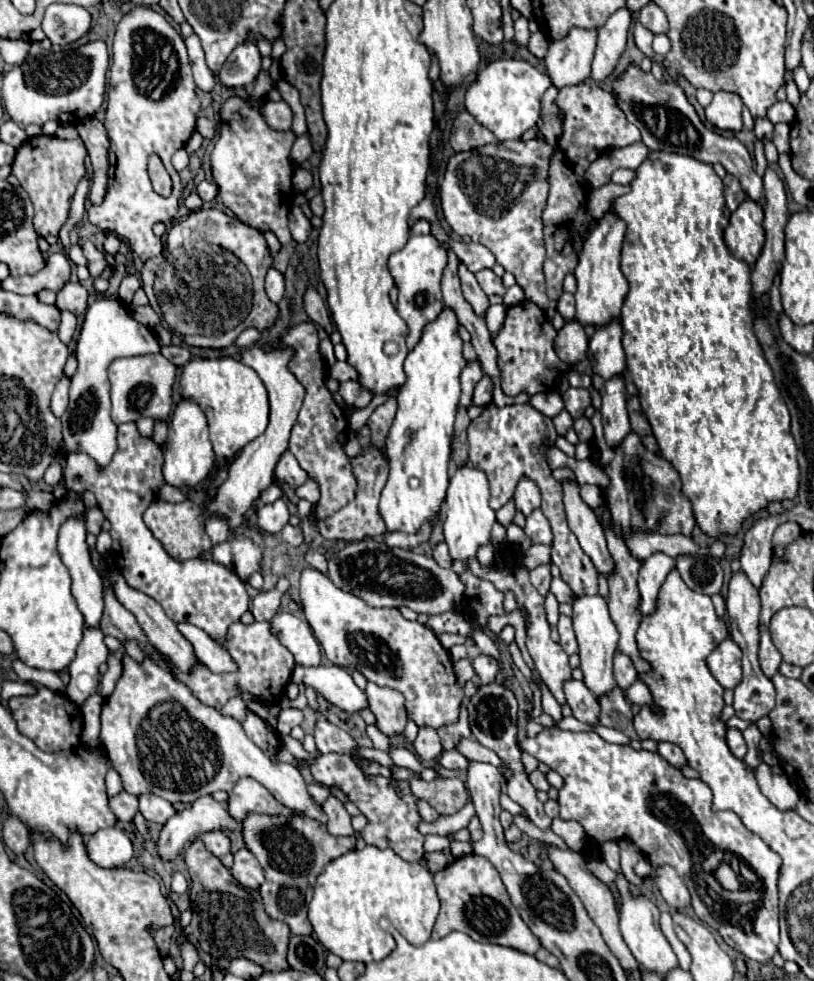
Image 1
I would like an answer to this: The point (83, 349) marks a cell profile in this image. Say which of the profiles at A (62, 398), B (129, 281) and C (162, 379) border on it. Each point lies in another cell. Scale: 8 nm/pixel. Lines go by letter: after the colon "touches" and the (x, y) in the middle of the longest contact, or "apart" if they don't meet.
A: touches (68, 396)
B: touches (121, 300)
C: touches (109, 381)

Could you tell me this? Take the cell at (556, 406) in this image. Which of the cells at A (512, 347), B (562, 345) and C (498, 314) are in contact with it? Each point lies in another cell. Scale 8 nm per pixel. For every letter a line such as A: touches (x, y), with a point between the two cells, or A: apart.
A: touches (545, 391)
B: apart
C: apart

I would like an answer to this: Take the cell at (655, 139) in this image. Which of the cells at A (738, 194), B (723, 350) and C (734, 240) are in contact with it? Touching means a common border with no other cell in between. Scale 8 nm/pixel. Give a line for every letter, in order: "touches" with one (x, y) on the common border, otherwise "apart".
A: touches (739, 182)
B: touches (683, 154)
C: touches (753, 199)

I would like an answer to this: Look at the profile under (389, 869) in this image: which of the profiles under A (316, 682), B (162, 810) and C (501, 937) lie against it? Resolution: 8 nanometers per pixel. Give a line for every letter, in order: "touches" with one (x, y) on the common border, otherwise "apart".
A: apart
B: apart
C: touches (439, 904)

